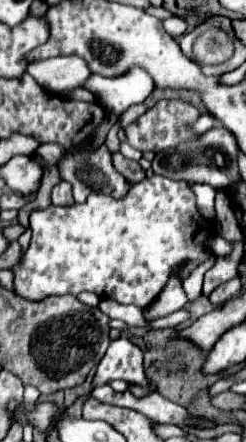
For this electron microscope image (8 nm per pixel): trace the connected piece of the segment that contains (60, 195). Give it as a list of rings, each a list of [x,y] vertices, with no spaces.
[[[62,180],[53,188],[53,194],[51,194],[51,200],[55,206],[69,206],[73,204],[73,192],[71,192],[71,184],[67,184]]]

